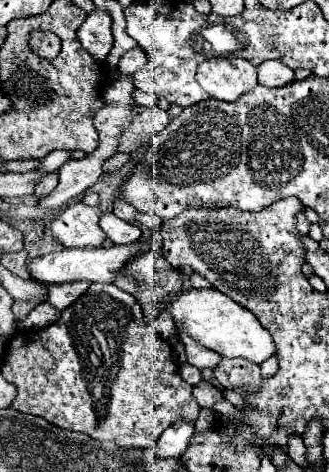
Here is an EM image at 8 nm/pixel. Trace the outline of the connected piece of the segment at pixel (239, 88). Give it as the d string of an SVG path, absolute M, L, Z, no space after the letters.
M242 58L206 60L198 66L196 80L212 98L222 102L236 102L258 84L256 66Z

